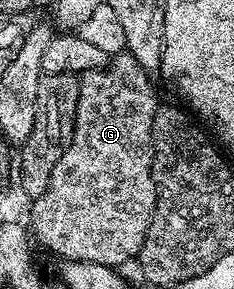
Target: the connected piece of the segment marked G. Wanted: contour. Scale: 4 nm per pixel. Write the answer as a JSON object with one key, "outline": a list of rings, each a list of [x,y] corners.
{"outline":[[[127,52],[115,55],[108,65],[101,70],[91,70],[79,75],[80,87],[78,88],[76,123],[74,124],[72,139],[62,156],[62,160],[58,160],[58,164],[54,164],[54,172],[50,176],[50,184],[46,188],[46,192],[42,192],[42,196],[38,196],[31,203],[33,230],[31,230],[31,233],[34,235],[34,238],[34,233],[36,233],[37,240],[46,249],[53,250],[62,260],[89,262],[90,264],[102,264],[103,266],[120,268],[123,267],[123,262],[128,262],[131,258],[133,261],[140,253],[142,244],[146,240],[146,232],[150,228],[150,220],[154,216],[154,208],[156,207],[156,185],[152,175],[152,129],[154,128],[154,116],[156,115],[158,99],[156,99],[156,90],[152,87],[152,82],[148,78],[151,78],[149,71],[144,70],[142,64],[138,64],[138,60],[134,60],[134,56]]]}

